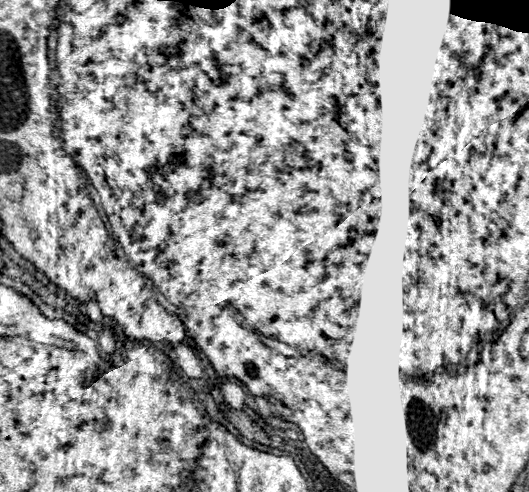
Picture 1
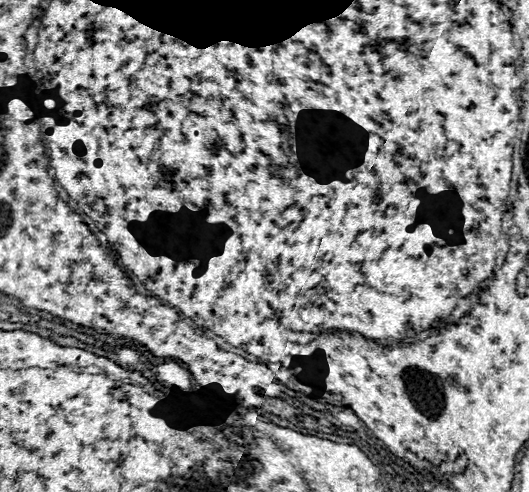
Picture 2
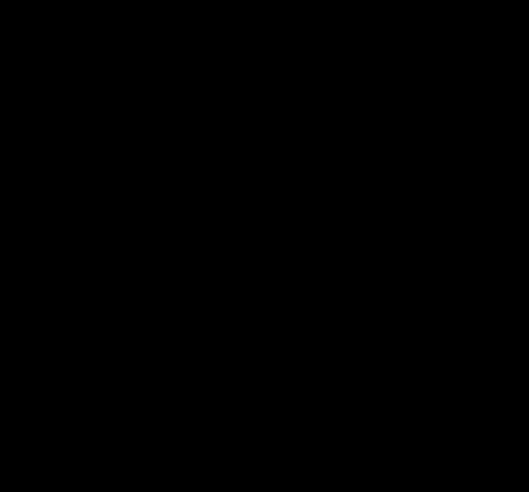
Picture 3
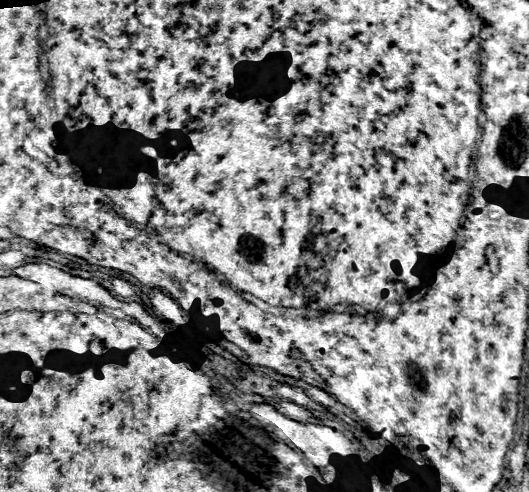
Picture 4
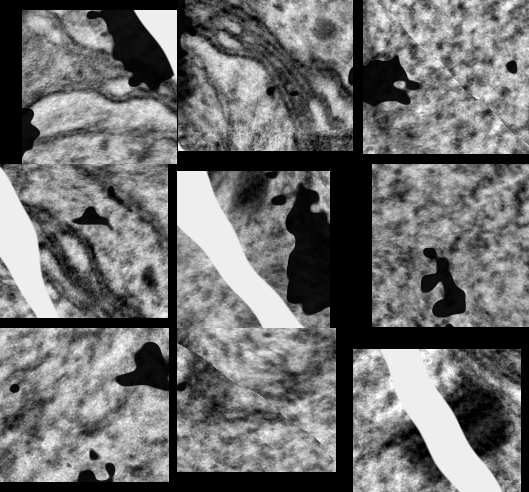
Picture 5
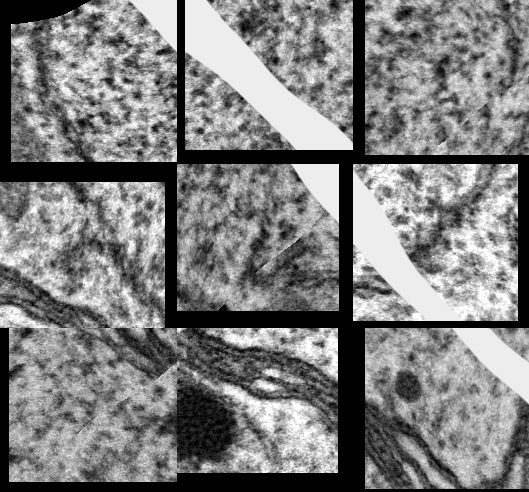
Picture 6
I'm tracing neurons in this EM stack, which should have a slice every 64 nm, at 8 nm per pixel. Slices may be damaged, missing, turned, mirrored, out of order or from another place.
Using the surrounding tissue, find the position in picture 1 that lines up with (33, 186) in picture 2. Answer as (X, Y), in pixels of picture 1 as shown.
(43, 139)

